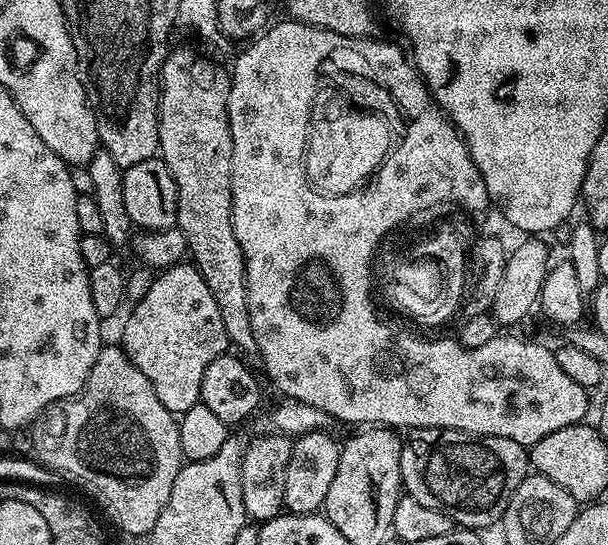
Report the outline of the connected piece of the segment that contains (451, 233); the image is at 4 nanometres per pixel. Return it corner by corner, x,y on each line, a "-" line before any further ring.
284,20
285,22
277,22
273,27
270,25
264,32
258,33
256,37
248,43
249,47
238,56
237,60
231,65
231,81
229,84
229,135
231,136
231,144
233,145
233,167
231,168
231,196
233,197
233,231
235,232
235,240
239,240
239,248
243,248
243,256
245,257
245,275
247,276
247,304
251,312
251,328
255,332
255,344
257,345
257,352
259,355
259,362
265,365
265,370
269,373
269,378
286,394
289,398
294,398
294,403
310,406
316,410
320,410
322,415
333,418
338,418
341,422
365,422
361,424
376,424
381,428
398,428
397,426
405,426
404,428
443,428
444,430
462,430
464,434
482,434
483,436
495,436
496,438
506,438
507,440
515,440
519,445
526,448
532,448
539,440
543,440
543,436
547,436
551,432
559,432
559,428
567,428
568,426
575,426
586,421
585,413
589,410
589,394
590,391
584,386
575,384
575,380
571,380
571,376
567,376
567,372
563,372
563,368
559,368
557,363
557,355
552,349
548,350
545,346
540,346
537,342
524,342
521,338
505,338
505,336
498,336
495,340
490,340
489,343
483,344
483,348
471,348
462,346
457,341
456,337
449,336
449,338
425,338
425,334
433,334
437,330
437,326
441,326
449,318
449,313
458,309
461,292
465,285
465,272
467,269
466,259
469,257
471,249
470,239
465,239
464,230
457,226
457,224
450,224
443,234
435,232
433,234
433,242
421,242
421,238
413,238
413,242
397,242
397,262
368,262
369,250
373,250
373,242
377,242
377,238
381,238
381,234
385,234
385,230
389,230
389,226
393,226
393,222
401,222
401,218
405,218
405,214
410,214
412,210
418,210
415,206
405,208
405,180
409,184
409,192
415,194
417,192
417,162
427,164
429,160
441,162
441,160
465,160
469,155
469,149
465,146
465,139
457,133
457,127
445,117
444,110
437,105
433,100
433,95
429,93
429,88
425,84
424,78
417,73
416,65
407,57
397,46
392,46
389,42
377,42
373,38
353,38
353,62
357,62
358,73
363,74
377,74
377,78
385,78
385,84
393,93
402,100
402,103
409,109
409,120
412,125
409,127
409,138
406,139
405,146
398,150
396,157
389,161
389,165
385,170
381,170
381,178
377,178
377,184
373,185
373,190
369,190
369,194
361,194
361,198
353,198
353,202
321,202
321,198
317,198
317,194
309,194
309,190
305,190
305,178
301,178
301,159
300,159
300,135
298,130
303,122
303,112
306,111
305,100
305,80
300,73
297,66
297,58
301,58
301,42
329,42
329,46
337,46
337,42
341,42
339,32
331,32
324,30
318,26
308,26
306,22
294,22
292,20

